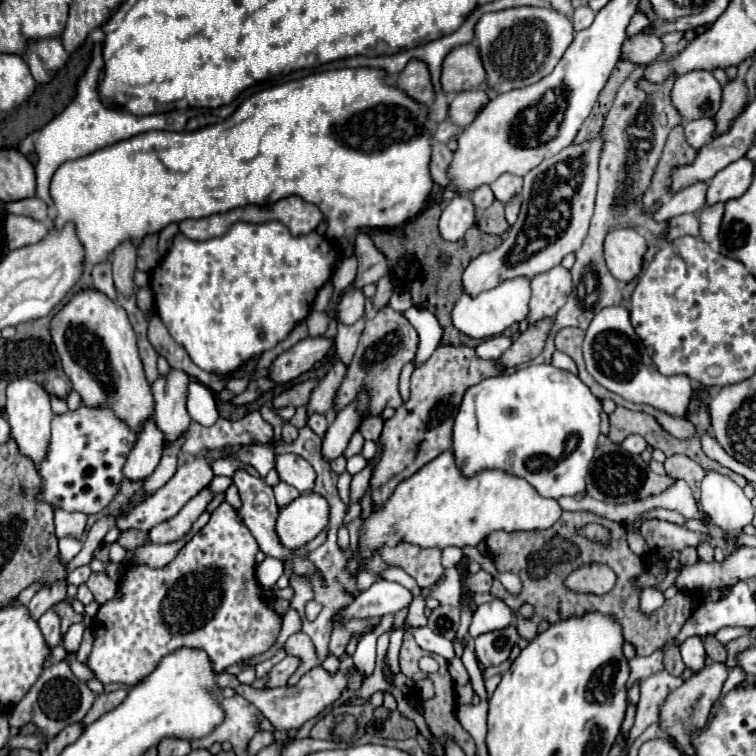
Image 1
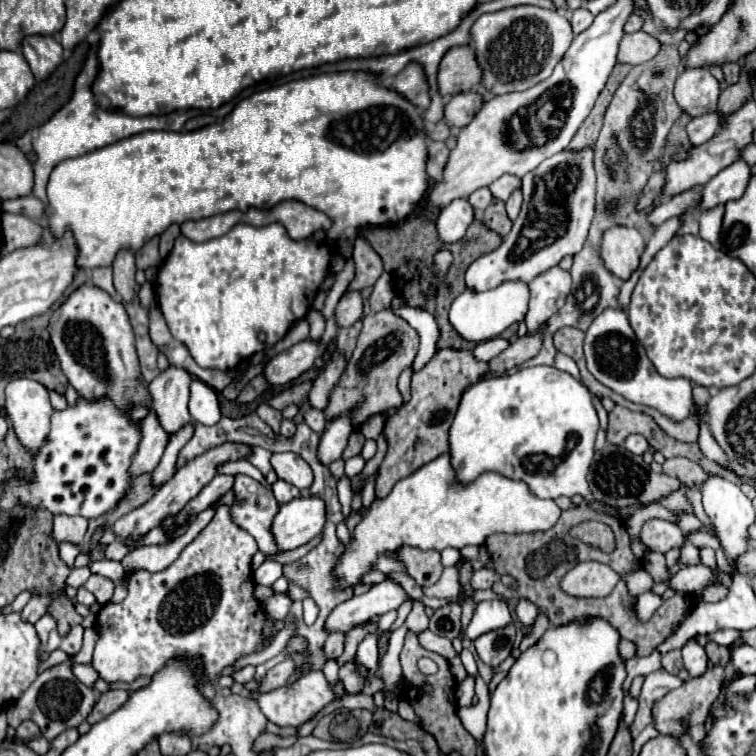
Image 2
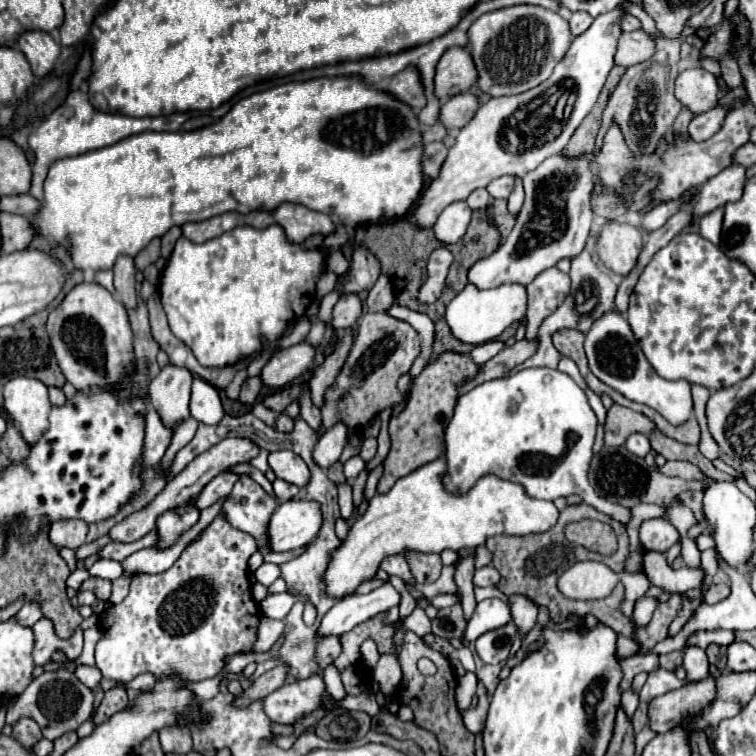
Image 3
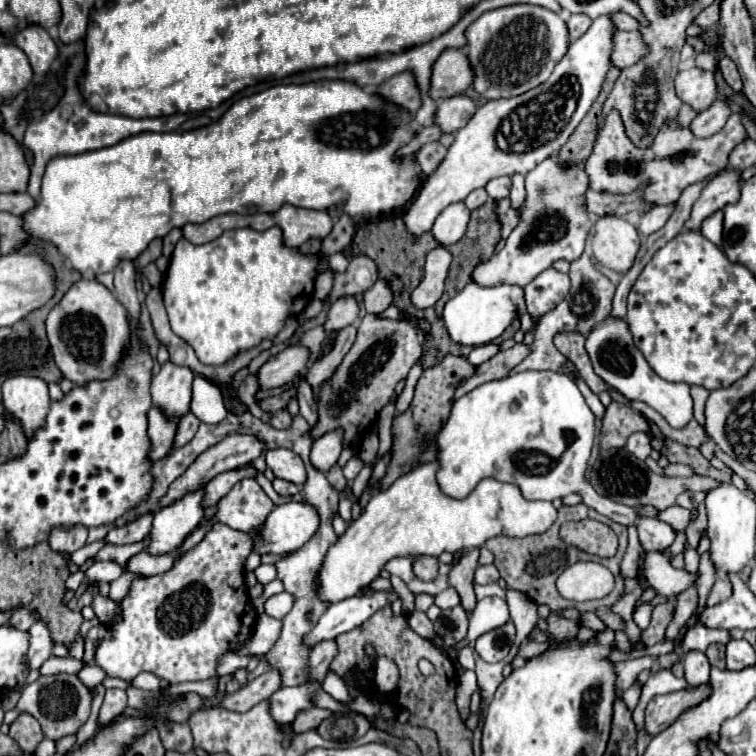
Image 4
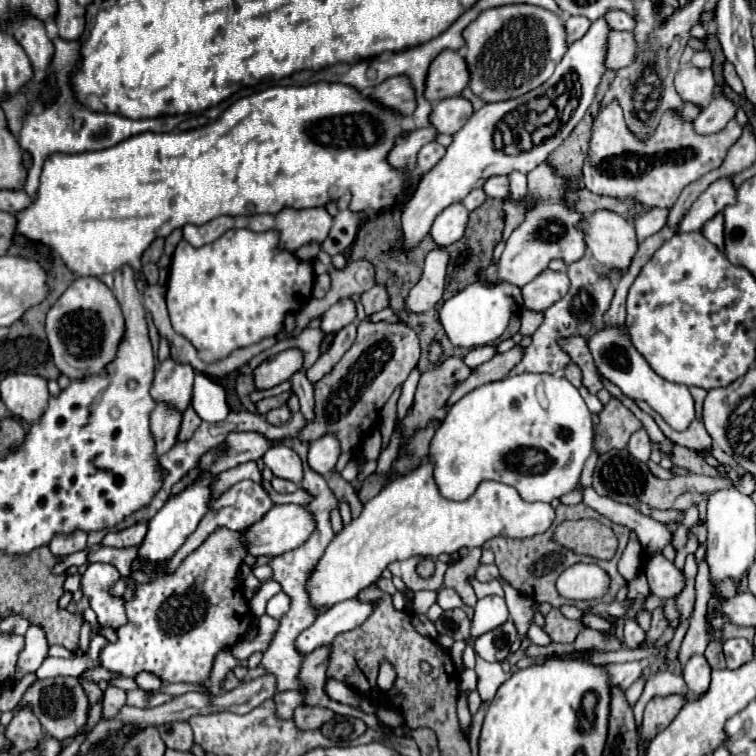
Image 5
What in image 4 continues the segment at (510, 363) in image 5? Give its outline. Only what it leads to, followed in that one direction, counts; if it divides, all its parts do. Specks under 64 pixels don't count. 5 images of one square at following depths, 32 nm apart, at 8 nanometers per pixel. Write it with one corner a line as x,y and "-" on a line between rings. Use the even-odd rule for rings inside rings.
514,344
510,350
498,352
492,360
480,364
480,366
476,368
476,372
456,388
456,394
454,394
452,400
456,402
458,398
462,398
462,396
468,394
470,390
478,388
480,384
506,378
508,372
510,372
514,366
518,366
520,360
524,360
524,356
528,356
528,346
526,346
526,344

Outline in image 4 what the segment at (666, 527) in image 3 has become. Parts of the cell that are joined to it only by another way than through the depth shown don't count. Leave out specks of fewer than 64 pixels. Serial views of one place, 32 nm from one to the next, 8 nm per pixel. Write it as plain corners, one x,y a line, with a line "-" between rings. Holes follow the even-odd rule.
520,372
506,376
502,380
486,382
472,392
464,394
460,400
452,404
450,418
444,422
444,426
438,430
434,438
436,448
436,460
440,464
436,472
436,480
440,484
440,490
456,500
466,498
476,484
482,478
494,478
500,482
508,482
520,488
522,496
526,500
546,500
552,502
554,498
562,498
566,494
578,492
586,506
594,508
596,512
608,516
610,520
624,524
624,526
636,526
638,536
642,540
644,552
662,552
674,542
674,528
666,522
660,522
656,518
640,516
634,508
616,504
614,500
608,500
584,480
586,462
592,452
596,428
594,428
594,414
590,412
588,404
584,402
578,386
574,380
560,372

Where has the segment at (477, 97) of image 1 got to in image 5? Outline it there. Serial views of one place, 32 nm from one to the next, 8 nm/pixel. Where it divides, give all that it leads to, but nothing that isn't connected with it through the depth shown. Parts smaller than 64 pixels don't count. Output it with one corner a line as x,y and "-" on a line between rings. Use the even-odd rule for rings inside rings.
460,96
440,100
430,112
430,124
442,134
456,134
472,116
472,104

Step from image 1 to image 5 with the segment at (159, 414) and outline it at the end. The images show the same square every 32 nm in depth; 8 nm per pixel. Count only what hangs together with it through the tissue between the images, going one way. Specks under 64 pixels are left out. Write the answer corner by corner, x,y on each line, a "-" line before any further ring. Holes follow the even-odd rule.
172,356
160,362
156,378
152,384
152,398
156,402
168,402
180,410
186,410
192,398
194,368
190,364
180,364

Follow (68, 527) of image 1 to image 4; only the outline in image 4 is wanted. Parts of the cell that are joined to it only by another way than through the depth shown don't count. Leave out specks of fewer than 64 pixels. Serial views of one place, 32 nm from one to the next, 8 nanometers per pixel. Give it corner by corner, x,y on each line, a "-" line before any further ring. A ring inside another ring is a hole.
68,528
68,530
56,530
50,536
50,548
58,554
72,554
80,550
86,544
86,528

